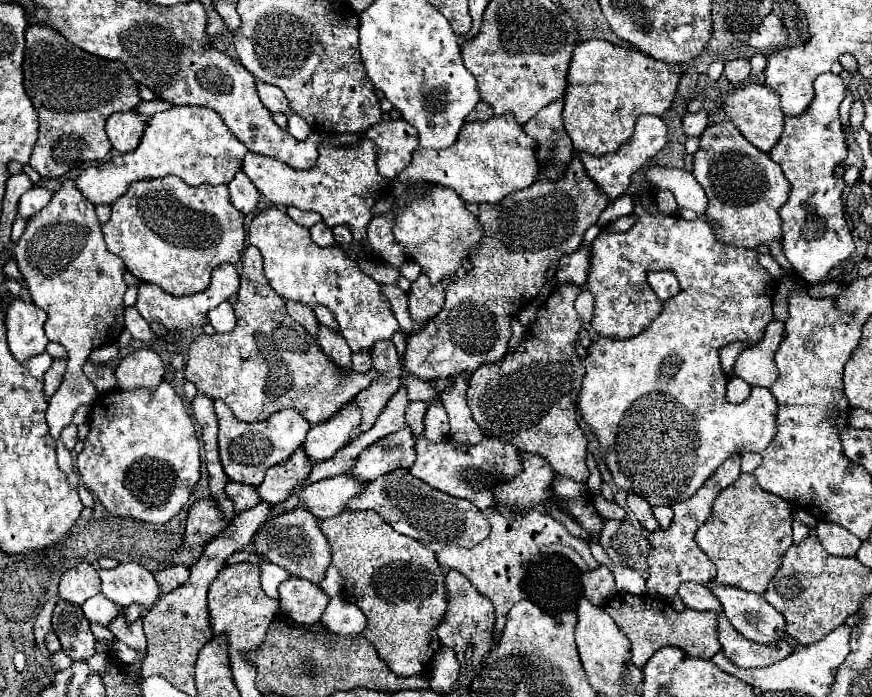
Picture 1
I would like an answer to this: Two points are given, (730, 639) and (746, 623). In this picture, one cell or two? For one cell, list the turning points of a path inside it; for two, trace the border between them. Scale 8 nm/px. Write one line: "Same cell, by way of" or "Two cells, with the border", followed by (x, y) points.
Two cells, with the border (723, 612), (732, 623), (732, 626), (742, 636), (754, 642), (775, 644), (777, 640), (788, 639)

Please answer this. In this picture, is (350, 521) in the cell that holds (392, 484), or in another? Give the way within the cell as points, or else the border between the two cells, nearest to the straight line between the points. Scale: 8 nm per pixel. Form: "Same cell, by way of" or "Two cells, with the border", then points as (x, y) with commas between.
Two cells, with the border (345, 510), (375, 510), (382, 517), (382, 520), (390, 524), (396, 532), (428, 545)

